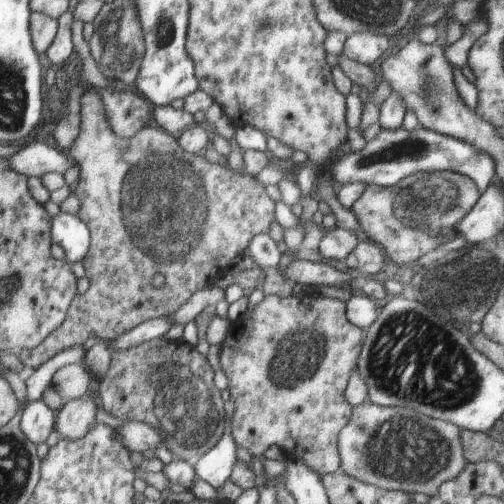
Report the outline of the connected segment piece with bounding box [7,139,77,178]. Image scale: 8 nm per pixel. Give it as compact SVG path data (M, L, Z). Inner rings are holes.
M40 139L12 154L7 158L7 162L11 170L28 178L31 176L41 178L47 173L64 175L73 166L77 166L72 164L73 161L66 156L66 153L58 152L54 146L48 146Z

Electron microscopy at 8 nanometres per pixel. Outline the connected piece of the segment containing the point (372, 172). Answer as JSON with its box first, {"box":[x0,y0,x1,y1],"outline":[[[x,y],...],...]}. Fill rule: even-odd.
{"box":[327,126,497,194],"outline":[[[403,126],[396,131],[381,128],[378,136],[360,152],[353,152],[346,147],[344,152],[340,150],[339,156],[328,167],[332,170],[332,174],[327,177],[329,180],[335,179],[342,185],[361,181],[367,186],[393,186],[412,174],[448,170],[468,176],[475,182],[480,194],[484,194],[491,180],[497,177],[497,160],[490,153],[475,149],[464,140],[442,135],[422,126],[415,132],[406,132]]]}

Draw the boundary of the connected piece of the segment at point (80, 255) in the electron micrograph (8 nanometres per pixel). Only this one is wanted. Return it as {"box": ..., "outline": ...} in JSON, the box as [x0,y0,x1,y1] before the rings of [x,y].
{"box":[52,212,91,265],"outline":[[[60,212],[52,218],[52,242],[61,246],[66,261],[72,265],[82,262],[89,252],[91,233],[86,222],[77,215]]]}

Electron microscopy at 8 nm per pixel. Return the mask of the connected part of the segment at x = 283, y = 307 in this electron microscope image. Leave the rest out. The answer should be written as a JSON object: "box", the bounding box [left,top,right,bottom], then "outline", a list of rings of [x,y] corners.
{"box":[221,292,365,475],"outline":[[[304,292],[300,294],[294,294],[291,297],[278,297],[277,295],[269,295],[264,297],[264,300],[254,308],[254,310],[248,310],[245,308],[245,313],[230,324],[228,328],[228,334],[226,340],[221,344],[221,366],[222,370],[228,381],[230,382],[229,392],[231,400],[234,400],[234,415],[232,421],[232,437],[236,445],[241,448],[246,448],[251,456],[258,456],[262,458],[262,454],[270,446],[277,446],[287,457],[292,459],[302,459],[305,464],[313,469],[320,475],[333,474],[336,470],[339,470],[341,461],[337,450],[337,444],[334,444],[334,440],[338,439],[340,430],[344,428],[350,421],[353,407],[347,402],[345,398],[345,390],[347,384],[355,367],[357,366],[358,356],[361,354],[363,346],[362,338],[365,338],[364,330],[353,326],[346,317],[347,306],[342,300],[336,300],[336,298],[328,298],[322,294],[315,292]]]}

